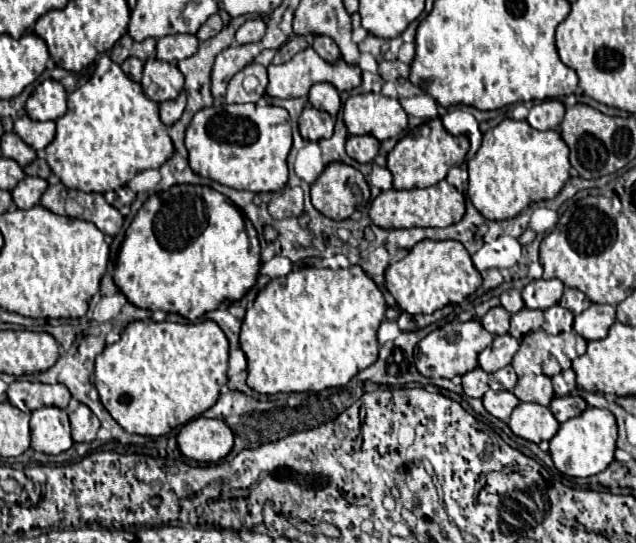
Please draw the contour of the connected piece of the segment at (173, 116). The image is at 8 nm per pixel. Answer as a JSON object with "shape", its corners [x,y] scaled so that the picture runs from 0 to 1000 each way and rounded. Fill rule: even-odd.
{"shape":[[[285,169],[275,184],[256,188],[253,195],[253,221],[259,232],[269,232],[272,225],[278,225],[291,203],[291,169]]]}

